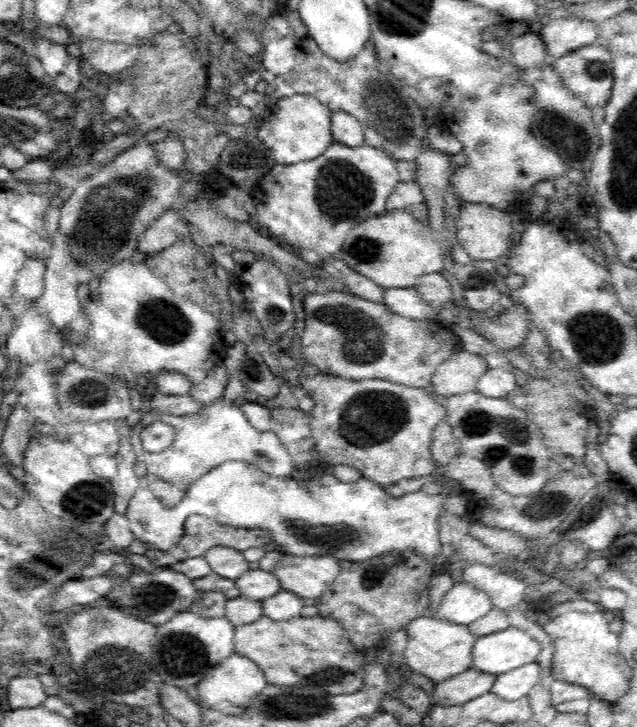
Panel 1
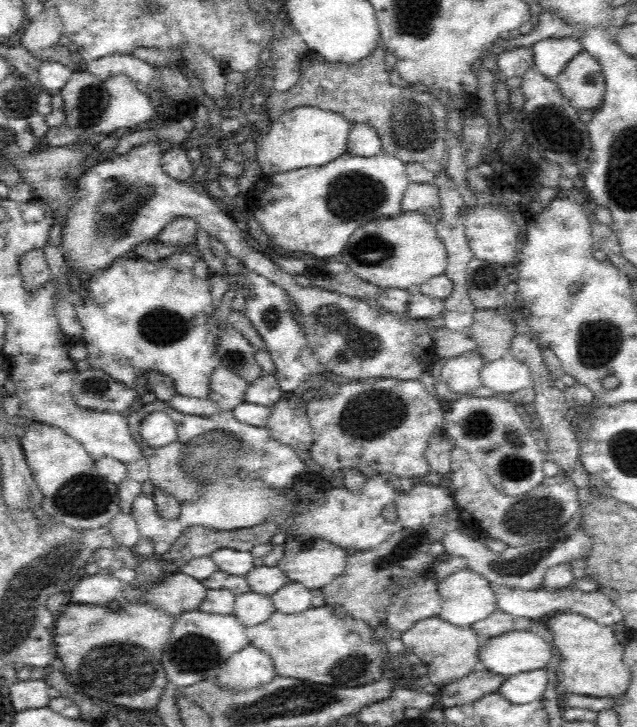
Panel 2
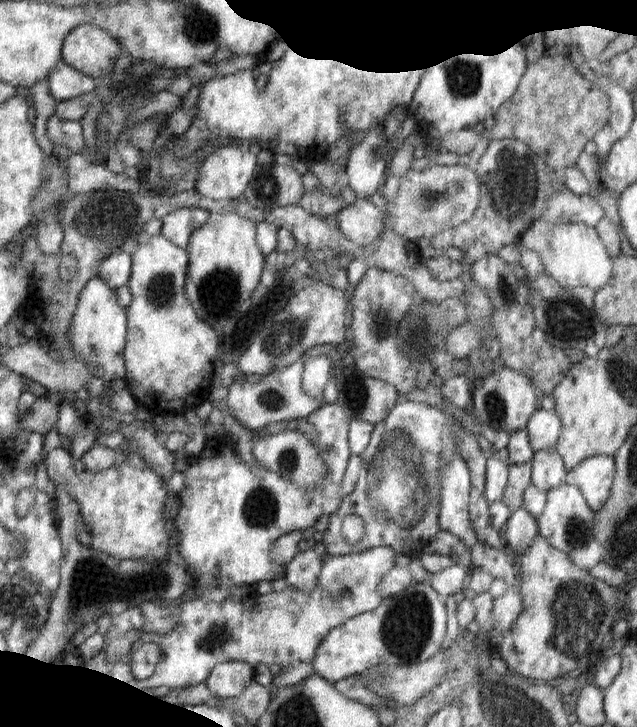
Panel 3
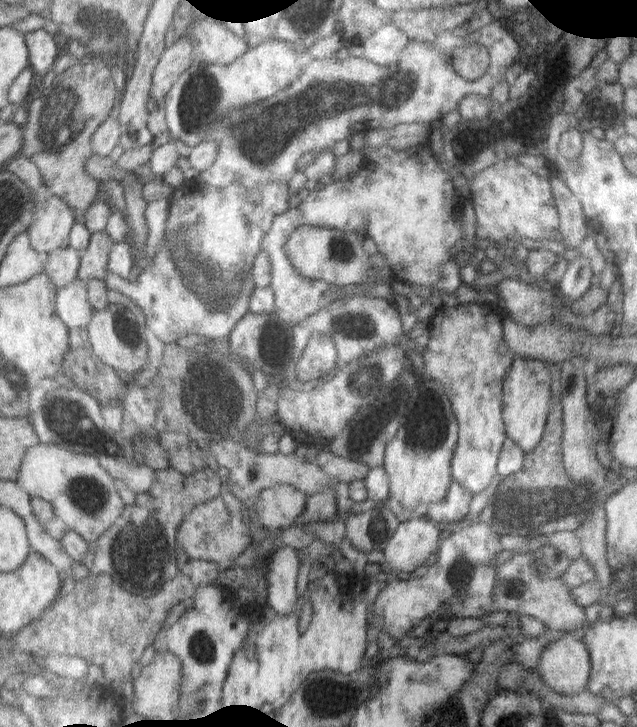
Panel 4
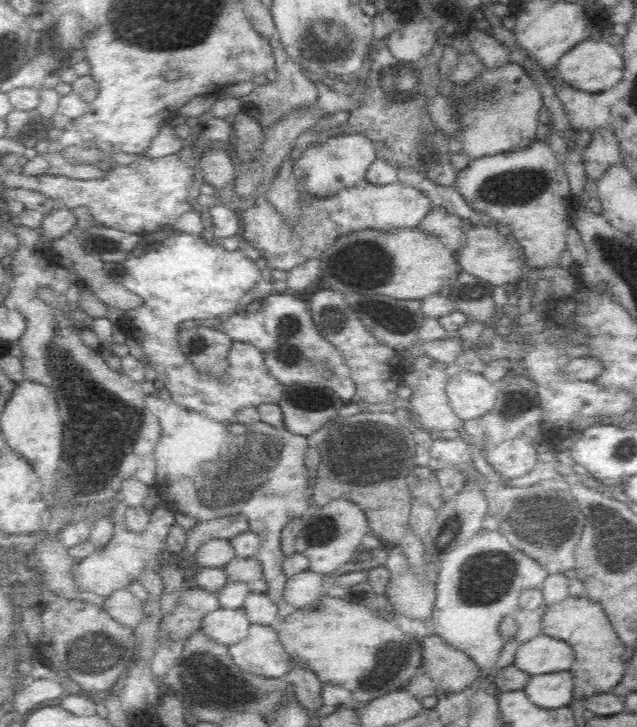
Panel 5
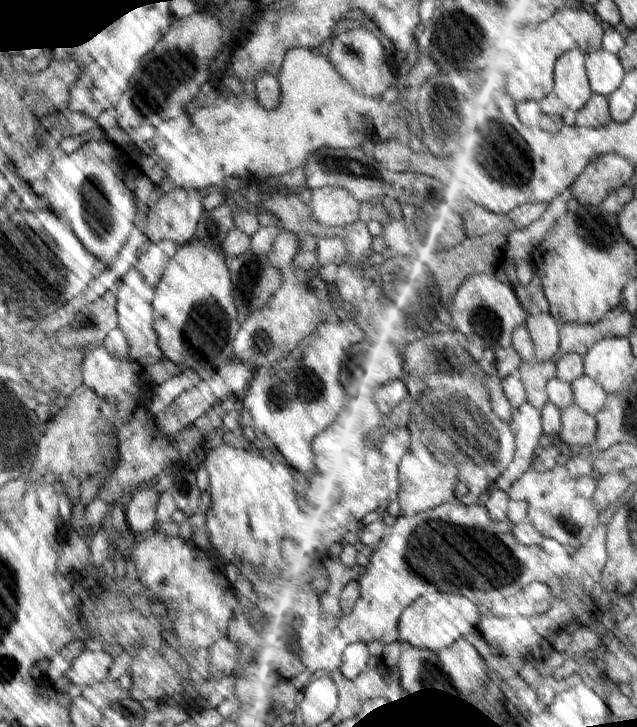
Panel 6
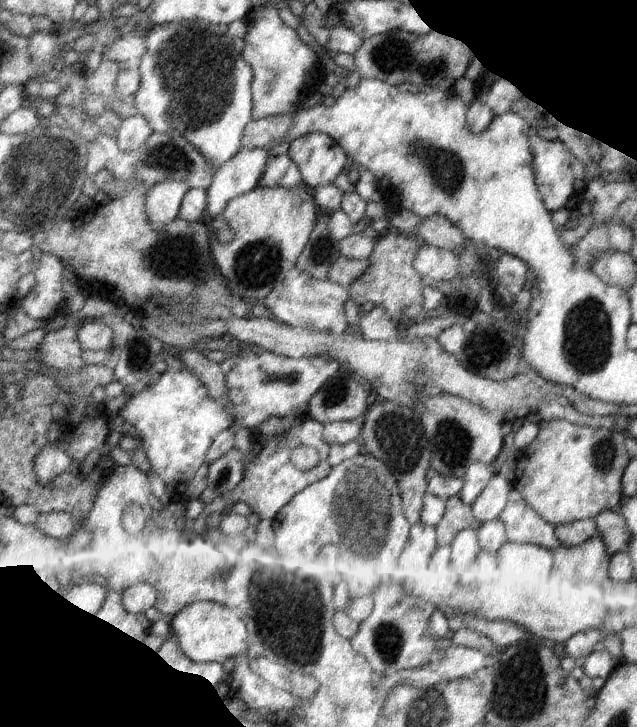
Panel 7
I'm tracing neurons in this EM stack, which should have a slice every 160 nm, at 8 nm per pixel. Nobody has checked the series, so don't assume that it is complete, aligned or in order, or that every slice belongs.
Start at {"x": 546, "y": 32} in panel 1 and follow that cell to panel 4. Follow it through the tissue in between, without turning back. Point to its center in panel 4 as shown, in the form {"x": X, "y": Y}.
{"x": 521, "y": 591}

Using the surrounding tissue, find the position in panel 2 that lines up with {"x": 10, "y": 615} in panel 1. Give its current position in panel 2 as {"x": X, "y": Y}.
{"x": 9, "y": 616}

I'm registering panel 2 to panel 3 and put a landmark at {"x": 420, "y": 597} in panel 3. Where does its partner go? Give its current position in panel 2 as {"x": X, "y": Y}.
{"x": 108, "y": 507}

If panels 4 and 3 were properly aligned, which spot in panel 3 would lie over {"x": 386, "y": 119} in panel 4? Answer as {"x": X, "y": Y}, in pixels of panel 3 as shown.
{"x": 237, "y": 600}

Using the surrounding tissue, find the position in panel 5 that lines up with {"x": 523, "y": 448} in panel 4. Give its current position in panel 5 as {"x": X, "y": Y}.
{"x": 366, "y": 152}

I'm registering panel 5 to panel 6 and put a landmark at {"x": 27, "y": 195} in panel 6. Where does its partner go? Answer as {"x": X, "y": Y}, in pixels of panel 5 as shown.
{"x": 549, "y": 108}

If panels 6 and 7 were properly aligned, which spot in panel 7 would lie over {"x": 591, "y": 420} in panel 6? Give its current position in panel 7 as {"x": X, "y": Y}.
{"x": 477, "y": 594}

